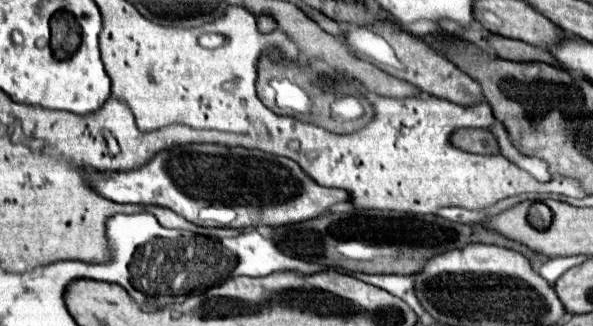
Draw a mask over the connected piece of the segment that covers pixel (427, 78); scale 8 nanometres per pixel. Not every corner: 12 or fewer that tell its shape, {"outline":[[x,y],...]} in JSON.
{"outline":[[390,23],[372,31],[404,63],[396,77],[458,105],[484,101],[480,85],[424,41]]}

